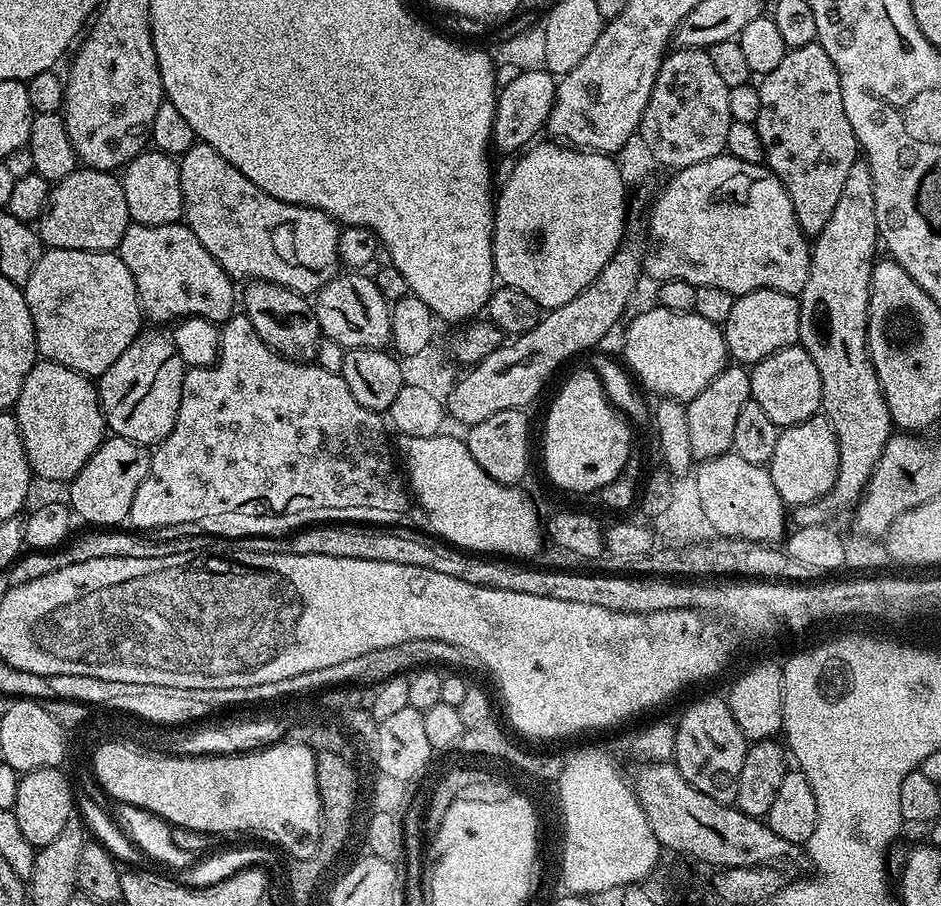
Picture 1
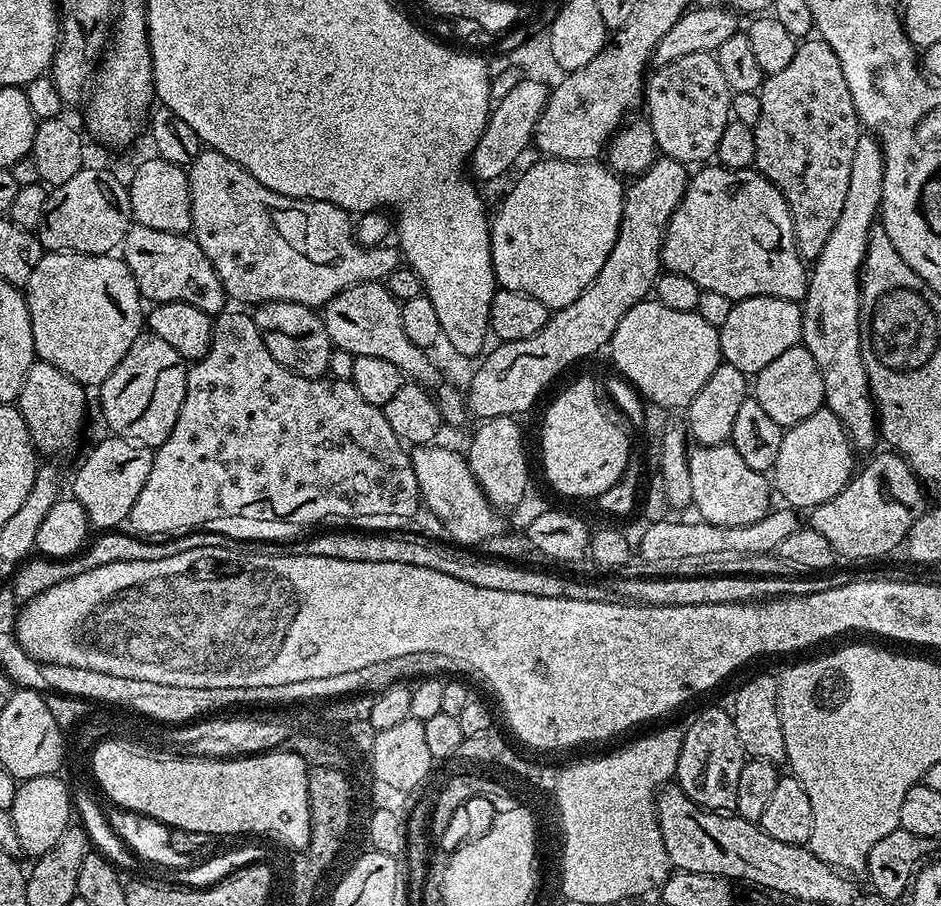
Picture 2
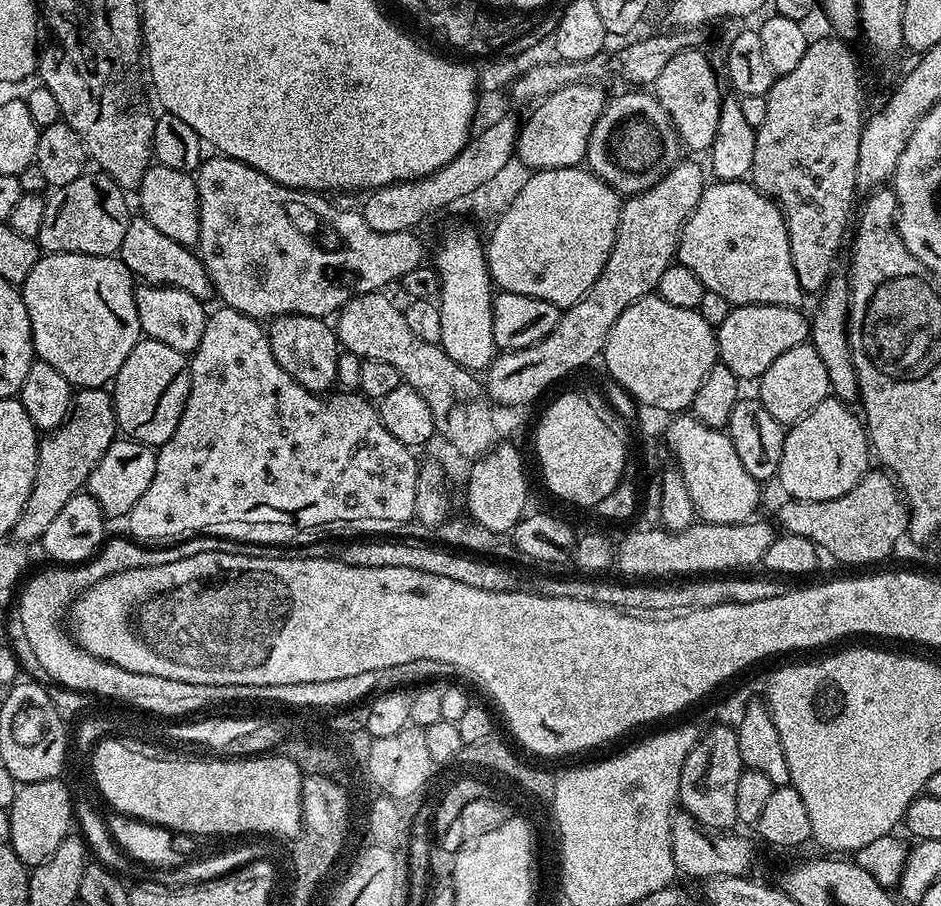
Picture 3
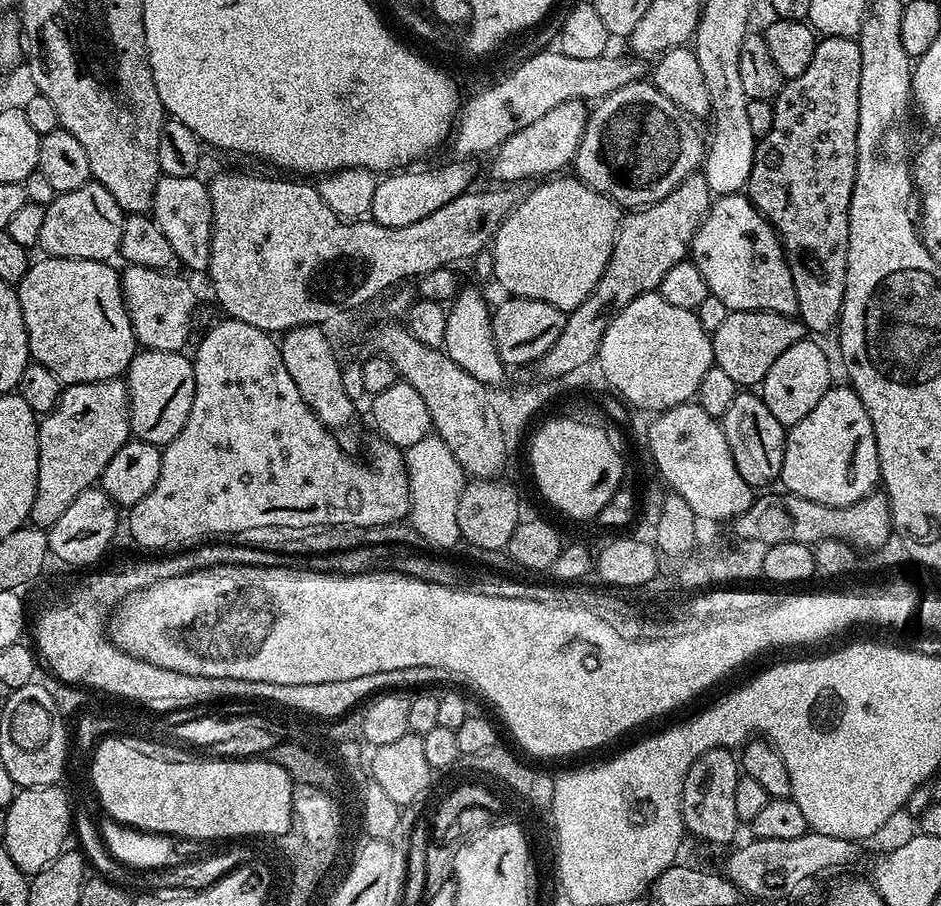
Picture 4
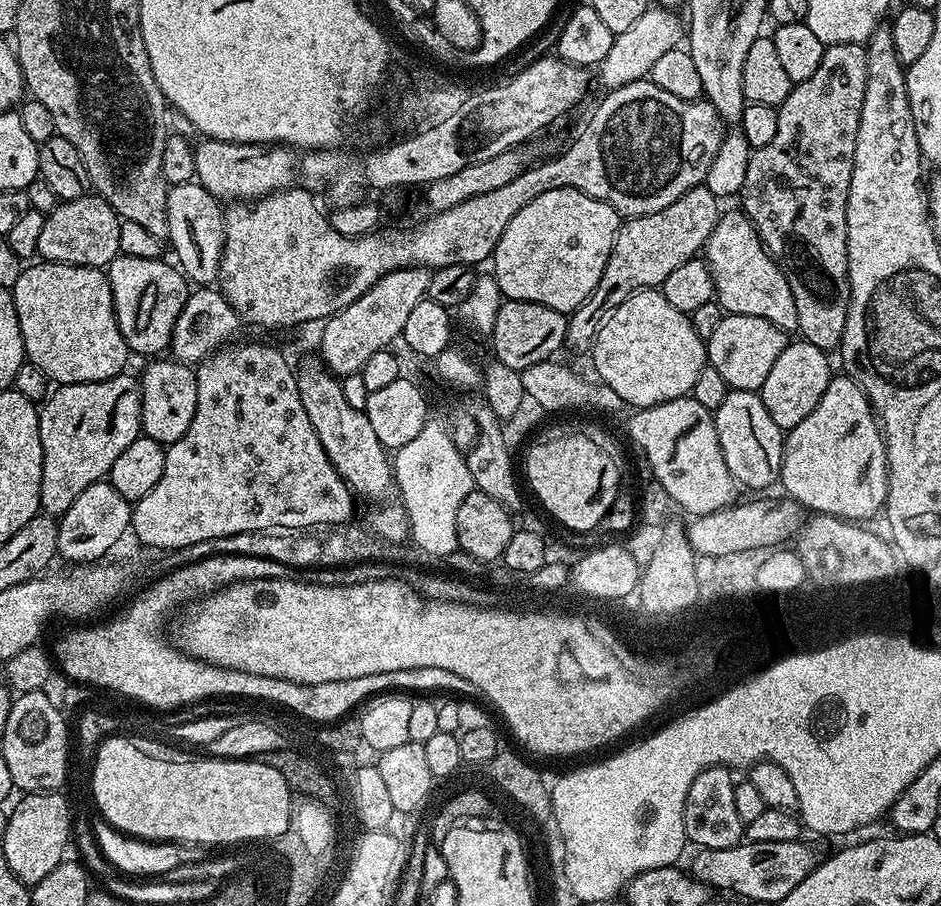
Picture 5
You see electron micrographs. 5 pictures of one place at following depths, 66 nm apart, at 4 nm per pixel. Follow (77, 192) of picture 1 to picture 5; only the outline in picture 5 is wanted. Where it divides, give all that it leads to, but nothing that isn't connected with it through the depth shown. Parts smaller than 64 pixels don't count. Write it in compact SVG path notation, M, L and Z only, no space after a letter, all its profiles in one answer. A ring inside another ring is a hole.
M95 194L57 203L54 211L47 213L44 218L42 235L38 237L39 259L49 264L107 269L113 258L121 255L118 242L120 221L116 211Z

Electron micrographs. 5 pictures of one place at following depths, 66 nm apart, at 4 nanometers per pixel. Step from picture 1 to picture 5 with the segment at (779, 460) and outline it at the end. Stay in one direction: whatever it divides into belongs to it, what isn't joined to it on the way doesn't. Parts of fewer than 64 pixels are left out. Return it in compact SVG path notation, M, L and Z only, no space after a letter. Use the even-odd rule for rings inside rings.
M846 374L833 375L832 380L826 386L826 394L818 398L818 406L798 422L798 426L787 429L784 437L784 457L780 467L779 483L784 484L783 491L792 499L798 501L809 513L821 516L839 516L842 520L853 522L868 522L872 515L879 513L884 506L884 499L888 497L888 463L886 462L886 446L884 445L884 434L877 421L876 413L872 411L872 404L868 401L868 395L858 387Z

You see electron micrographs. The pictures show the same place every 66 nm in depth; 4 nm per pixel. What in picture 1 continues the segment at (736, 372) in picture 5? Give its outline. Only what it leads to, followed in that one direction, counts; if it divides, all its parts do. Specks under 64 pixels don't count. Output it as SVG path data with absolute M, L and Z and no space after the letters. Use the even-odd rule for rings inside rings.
M754 290L736 297L730 318L722 325L729 357L744 366L757 364L762 358L783 348L791 348L800 338L800 301L778 290Z

